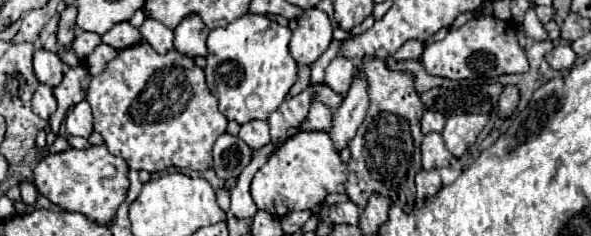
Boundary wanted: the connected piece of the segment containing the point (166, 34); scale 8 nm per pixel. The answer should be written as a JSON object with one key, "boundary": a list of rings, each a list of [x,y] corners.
{"boundary":[[[145,19],[145,23],[139,27],[143,39],[157,51],[157,53],[165,53],[169,49],[173,49],[173,31],[169,27],[165,27],[161,21],[155,19]]]}

